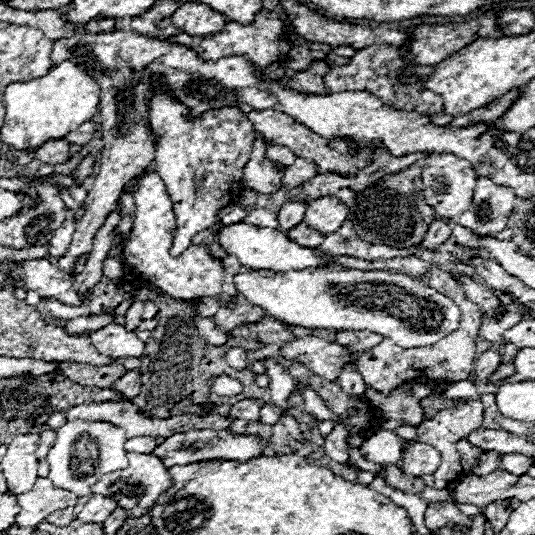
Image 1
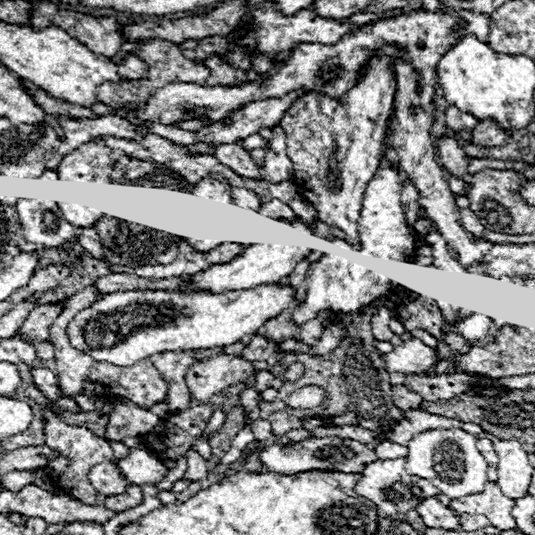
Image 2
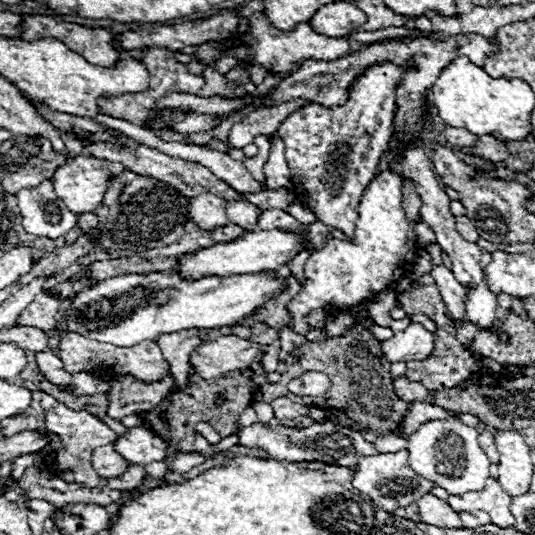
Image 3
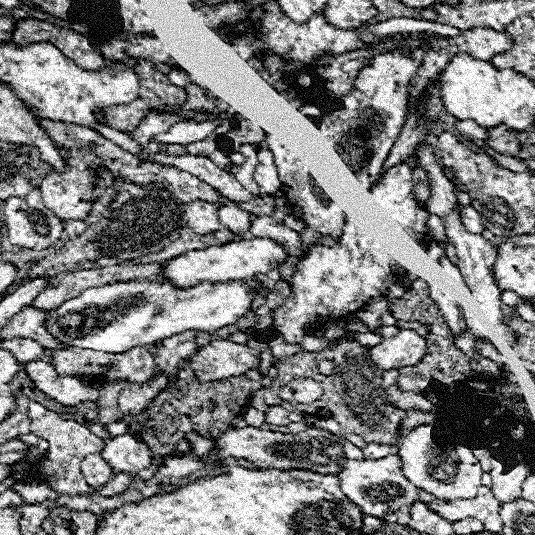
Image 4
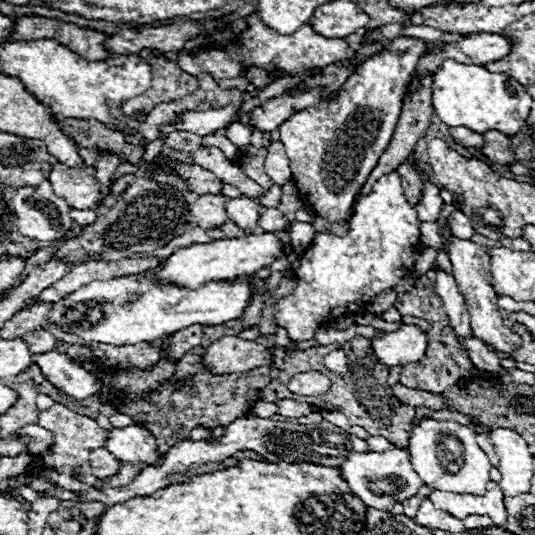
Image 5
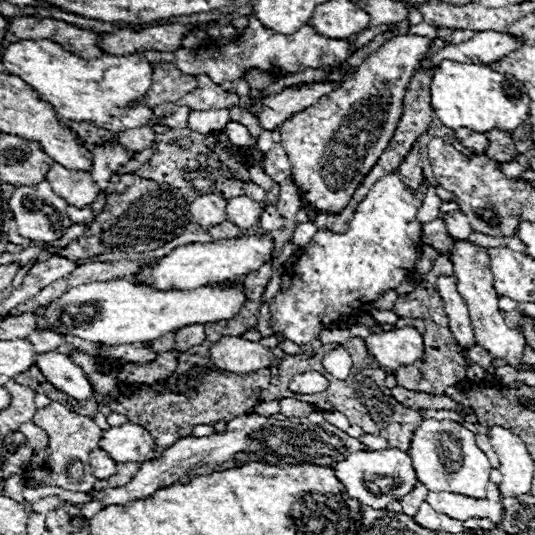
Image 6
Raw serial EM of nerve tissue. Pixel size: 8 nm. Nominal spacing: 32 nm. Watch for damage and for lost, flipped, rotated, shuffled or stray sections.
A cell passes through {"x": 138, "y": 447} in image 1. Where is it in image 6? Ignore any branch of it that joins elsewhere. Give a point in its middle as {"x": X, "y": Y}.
{"x": 370, "y": 441}

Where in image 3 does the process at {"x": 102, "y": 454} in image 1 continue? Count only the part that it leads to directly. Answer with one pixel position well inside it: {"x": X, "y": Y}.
{"x": 447, "y": 452}

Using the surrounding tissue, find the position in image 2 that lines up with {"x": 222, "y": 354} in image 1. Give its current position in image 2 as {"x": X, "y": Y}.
{"x": 309, "y": 367}

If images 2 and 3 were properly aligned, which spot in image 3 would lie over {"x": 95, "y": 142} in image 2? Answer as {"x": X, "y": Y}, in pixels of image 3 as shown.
{"x": 93, "y": 153}

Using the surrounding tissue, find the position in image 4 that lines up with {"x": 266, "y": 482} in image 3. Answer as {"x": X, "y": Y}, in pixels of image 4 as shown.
{"x": 255, "y": 491}

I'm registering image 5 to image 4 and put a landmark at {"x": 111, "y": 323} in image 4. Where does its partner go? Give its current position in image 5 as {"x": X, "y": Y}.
{"x": 120, "y": 316}

